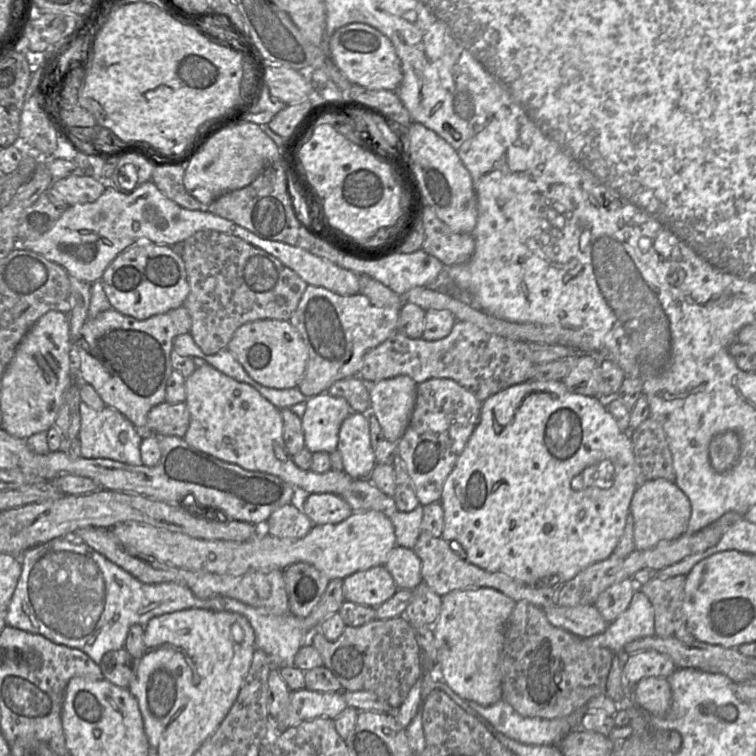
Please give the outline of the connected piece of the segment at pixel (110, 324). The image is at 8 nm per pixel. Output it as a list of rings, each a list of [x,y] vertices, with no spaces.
[[[184,306],[145,320],[137,320],[111,308],[93,319],[87,319],[76,344],[80,359],[79,376],[91,385],[107,407],[123,414],[134,427],[147,429],[147,414],[156,405],[166,401],[166,383],[173,371],[171,352],[174,339],[190,332],[191,317]]]

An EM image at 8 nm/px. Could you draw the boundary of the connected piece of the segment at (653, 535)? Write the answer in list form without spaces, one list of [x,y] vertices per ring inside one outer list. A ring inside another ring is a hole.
[[[659,478],[636,488],[630,504],[630,514],[634,523],[635,549],[647,550],[661,541],[673,541],[685,534],[691,516],[691,504],[676,483]]]

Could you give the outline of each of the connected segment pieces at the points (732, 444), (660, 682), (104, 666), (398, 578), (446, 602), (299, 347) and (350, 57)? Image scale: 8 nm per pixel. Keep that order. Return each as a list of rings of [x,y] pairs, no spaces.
[[[733,431],[715,435],[709,444],[709,460],[712,468],[723,473],[731,469],[740,455],[740,440]]]
[[[645,677],[634,685],[633,696],[642,712],[662,716],[670,708],[672,689],[666,677]]]
[[[124,647],[104,654],[99,665],[107,681],[128,688],[133,675],[133,658]]]
[[[397,545],[385,564],[399,588],[414,590],[424,580],[422,562],[414,549]]]
[[[491,587],[455,590],[443,596],[440,617],[433,625],[439,673],[467,702],[490,706],[503,698],[500,656],[507,624],[516,604],[516,600]]]
[[[261,319],[243,324],[234,332],[227,349],[254,381],[275,389],[296,388],[308,363],[308,350],[301,335],[285,320]]]
[[[352,23],[339,28],[330,40],[330,57],[353,85],[396,91],[403,80],[402,62],[393,42],[383,32],[366,23]]]

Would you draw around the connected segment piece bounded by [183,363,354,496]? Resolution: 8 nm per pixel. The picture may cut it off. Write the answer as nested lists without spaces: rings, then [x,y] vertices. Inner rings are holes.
[[[207,363],[197,367],[185,379],[185,389],[185,403],[190,412],[190,424],[183,438],[188,445],[195,449],[225,462],[237,464],[246,470],[274,475],[293,486],[301,495],[333,493],[341,496],[354,480],[344,470],[330,469],[325,473],[315,473],[310,469],[302,470],[296,466],[283,439],[284,424],[281,410],[264,398],[252,386],[225,375]]]

